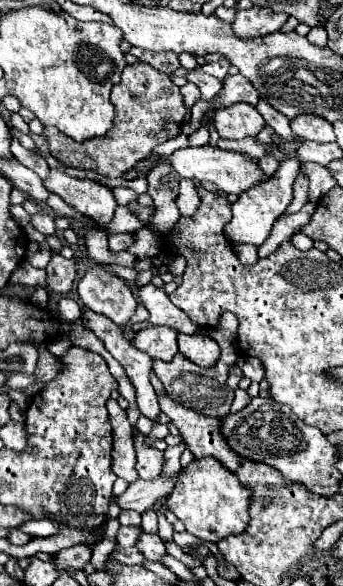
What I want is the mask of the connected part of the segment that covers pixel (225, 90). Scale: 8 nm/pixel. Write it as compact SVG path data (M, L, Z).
M240 74L236 76L226 76L222 80L222 90L220 94L212 100L212 102L204 102L204 100L198 100L194 106L192 106L192 124L184 124L181 127L181 133L186 135L196 132L200 128L200 120L202 120L202 114L206 110L220 110L224 106L232 106L236 102L246 102L246 104L252 104L256 106L260 96L258 92L254 90L254 86Z

